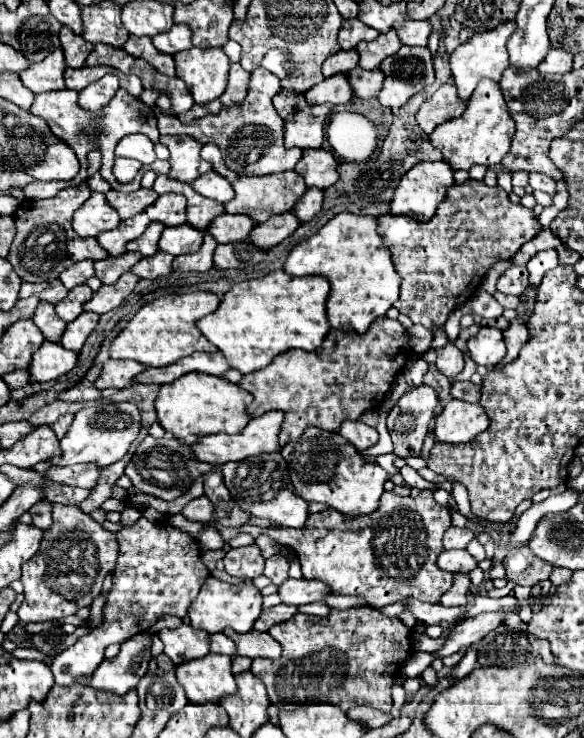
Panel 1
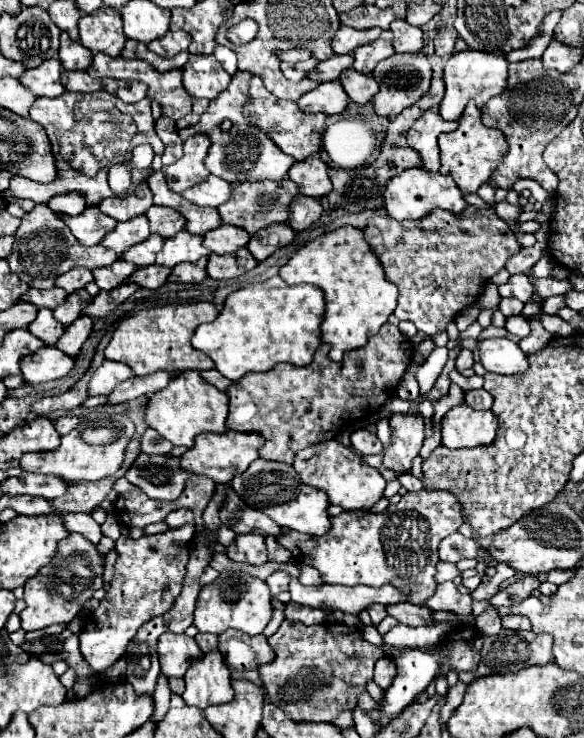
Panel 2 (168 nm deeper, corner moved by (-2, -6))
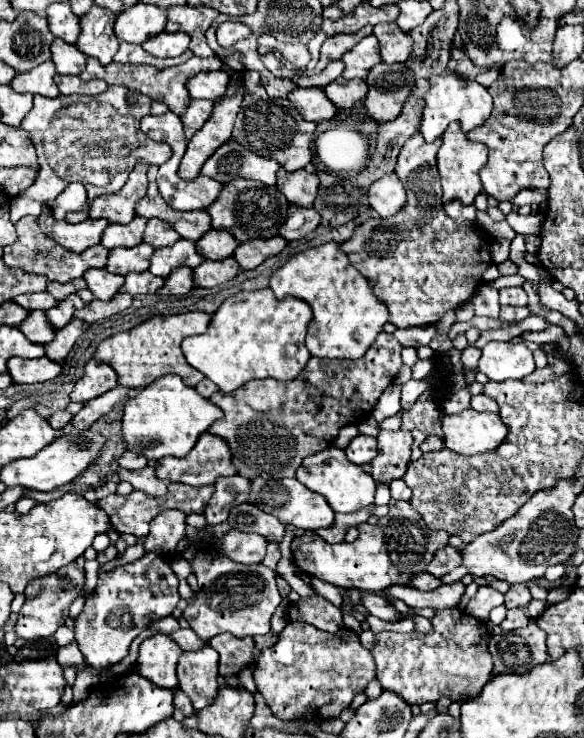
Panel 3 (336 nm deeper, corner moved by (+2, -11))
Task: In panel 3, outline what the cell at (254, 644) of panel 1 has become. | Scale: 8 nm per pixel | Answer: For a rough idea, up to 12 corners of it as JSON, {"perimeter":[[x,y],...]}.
{"perimeter":[[215,635],[219,675],[237,675],[253,659],[253,637]]}

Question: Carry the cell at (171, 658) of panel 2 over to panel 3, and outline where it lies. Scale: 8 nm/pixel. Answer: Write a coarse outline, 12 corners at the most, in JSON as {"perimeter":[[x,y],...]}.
{"perimeter":[[163,633],[139,647],[139,675],[175,689],[183,649]]}

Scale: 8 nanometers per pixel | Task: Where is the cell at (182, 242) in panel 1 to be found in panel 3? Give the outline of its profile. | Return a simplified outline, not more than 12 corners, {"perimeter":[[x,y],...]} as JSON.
{"perimeter":[[179,239],[155,249],[149,271],[159,277],[187,265],[195,269],[205,259],[195,243]]}

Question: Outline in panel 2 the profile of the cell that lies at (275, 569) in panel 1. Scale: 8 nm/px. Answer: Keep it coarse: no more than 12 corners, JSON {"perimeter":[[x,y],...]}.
{"perimeter":[[275,572],[267,578],[271,594],[287,590],[289,574]]}

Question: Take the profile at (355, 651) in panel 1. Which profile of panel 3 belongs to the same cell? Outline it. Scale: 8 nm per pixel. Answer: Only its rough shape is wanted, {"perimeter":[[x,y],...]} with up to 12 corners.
{"perimeter":[[283,627],[253,667],[275,717],[327,721],[375,677],[355,631]]}

